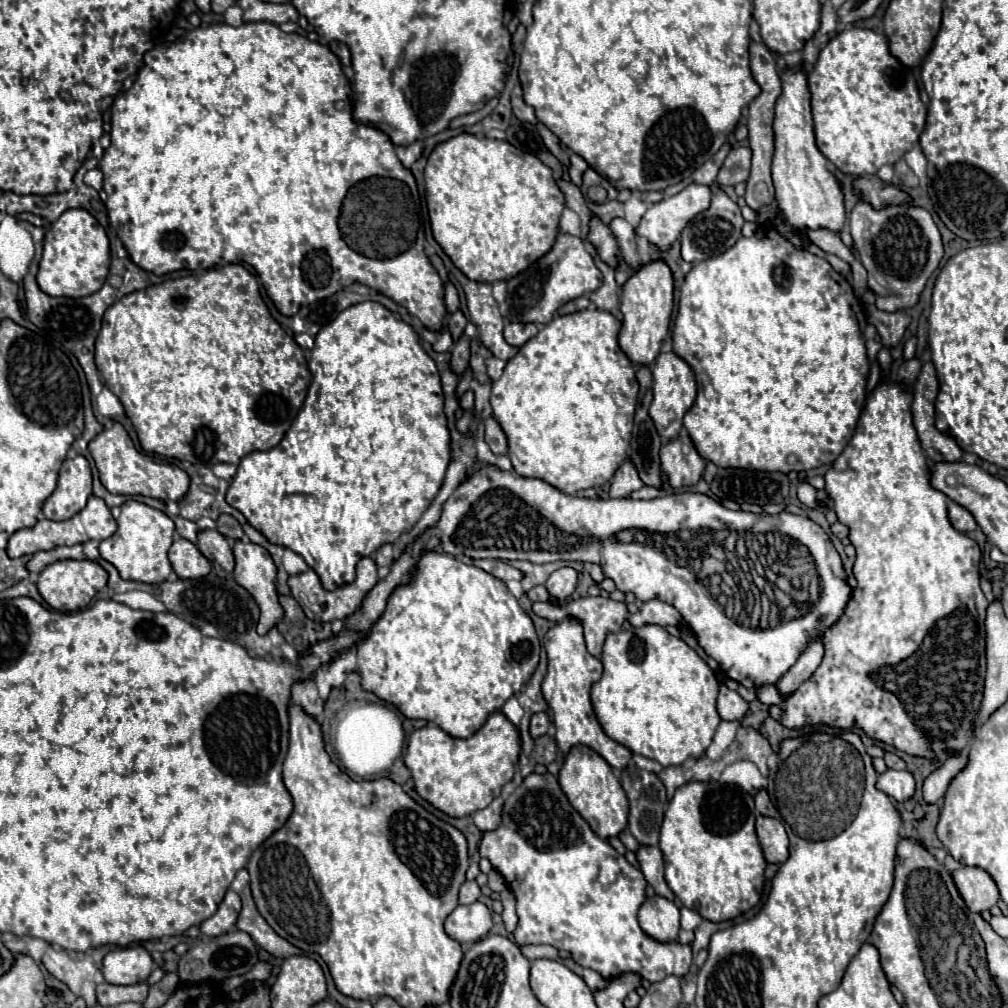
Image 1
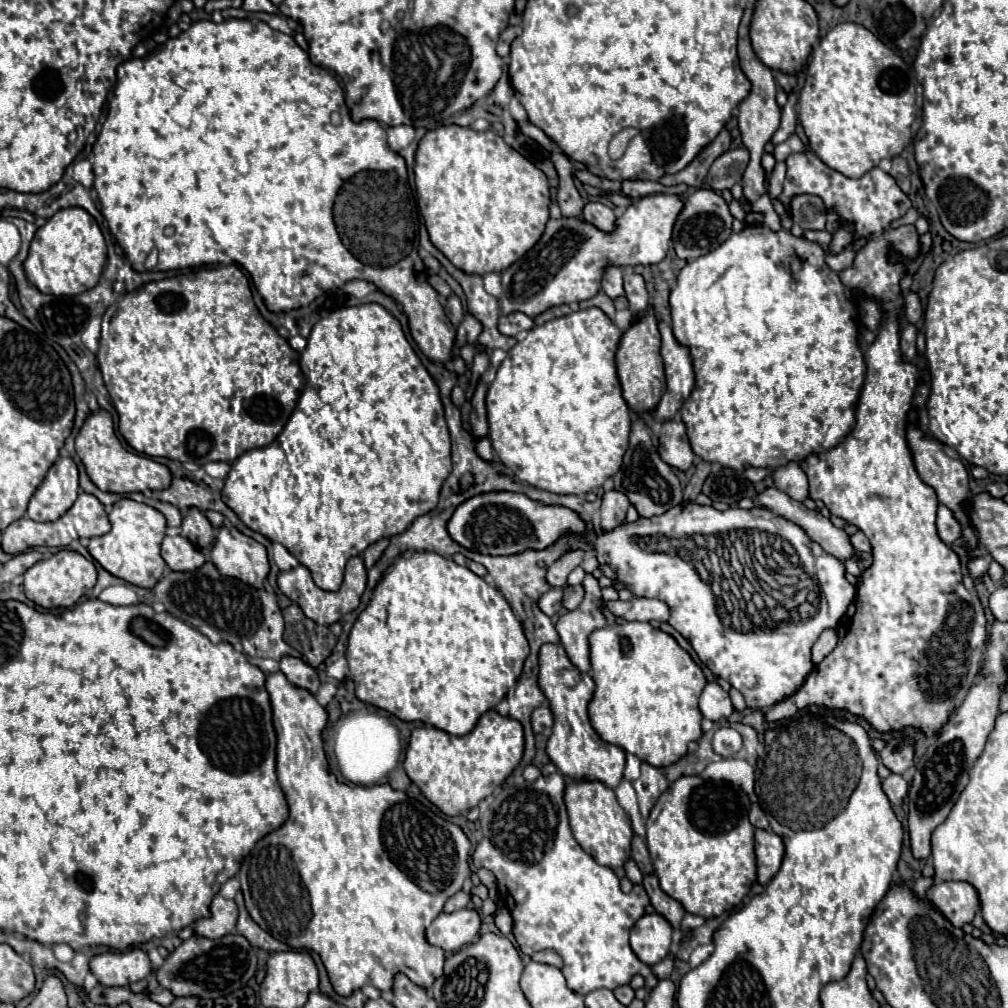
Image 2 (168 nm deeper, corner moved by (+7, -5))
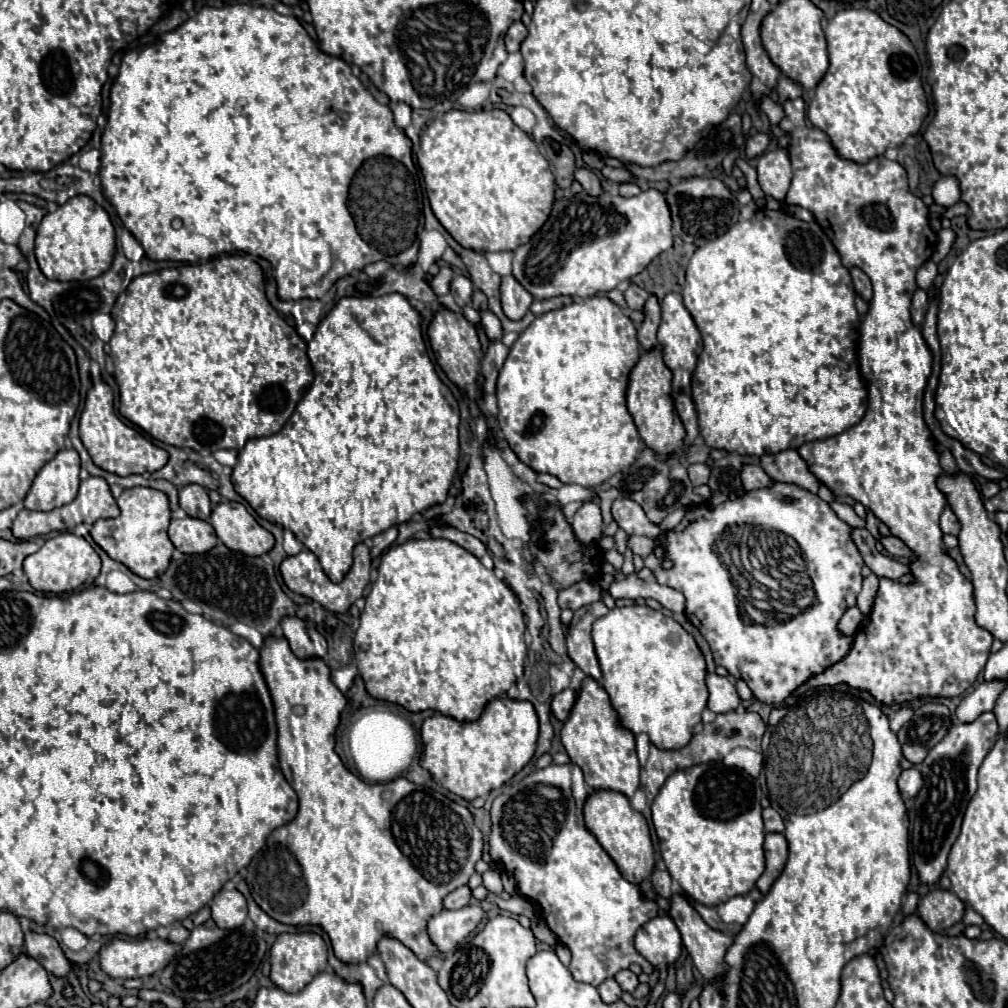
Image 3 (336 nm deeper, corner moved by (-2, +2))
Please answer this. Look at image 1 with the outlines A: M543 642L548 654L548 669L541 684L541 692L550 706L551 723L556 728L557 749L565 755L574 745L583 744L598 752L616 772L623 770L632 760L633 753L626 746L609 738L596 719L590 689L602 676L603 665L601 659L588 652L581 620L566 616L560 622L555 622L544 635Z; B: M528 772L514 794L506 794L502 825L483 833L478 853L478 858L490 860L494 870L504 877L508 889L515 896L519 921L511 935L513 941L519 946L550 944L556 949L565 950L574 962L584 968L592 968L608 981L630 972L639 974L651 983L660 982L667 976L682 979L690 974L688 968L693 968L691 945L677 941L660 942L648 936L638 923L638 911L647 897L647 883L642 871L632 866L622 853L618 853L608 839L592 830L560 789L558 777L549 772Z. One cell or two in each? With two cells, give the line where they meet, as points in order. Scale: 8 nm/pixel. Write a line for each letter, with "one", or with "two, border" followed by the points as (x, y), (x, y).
A: one
B: one

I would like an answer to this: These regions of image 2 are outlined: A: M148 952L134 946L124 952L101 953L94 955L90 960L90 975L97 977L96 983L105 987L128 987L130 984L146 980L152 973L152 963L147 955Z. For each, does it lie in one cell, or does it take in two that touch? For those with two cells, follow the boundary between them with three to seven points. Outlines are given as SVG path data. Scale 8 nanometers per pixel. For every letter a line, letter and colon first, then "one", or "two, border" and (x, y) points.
A: one

